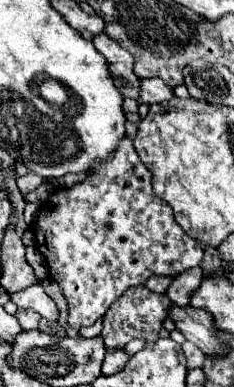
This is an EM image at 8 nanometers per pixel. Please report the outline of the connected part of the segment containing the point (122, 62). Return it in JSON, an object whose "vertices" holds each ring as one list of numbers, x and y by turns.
{"vertices":[[105,33,95,35,93,45,109,61,109,69,115,77,115,83,121,87,123,97,139,99,141,77,137,77,137,73,133,73,133,55,127,49,123,49,121,45,117,45,117,41,107,37]]}

